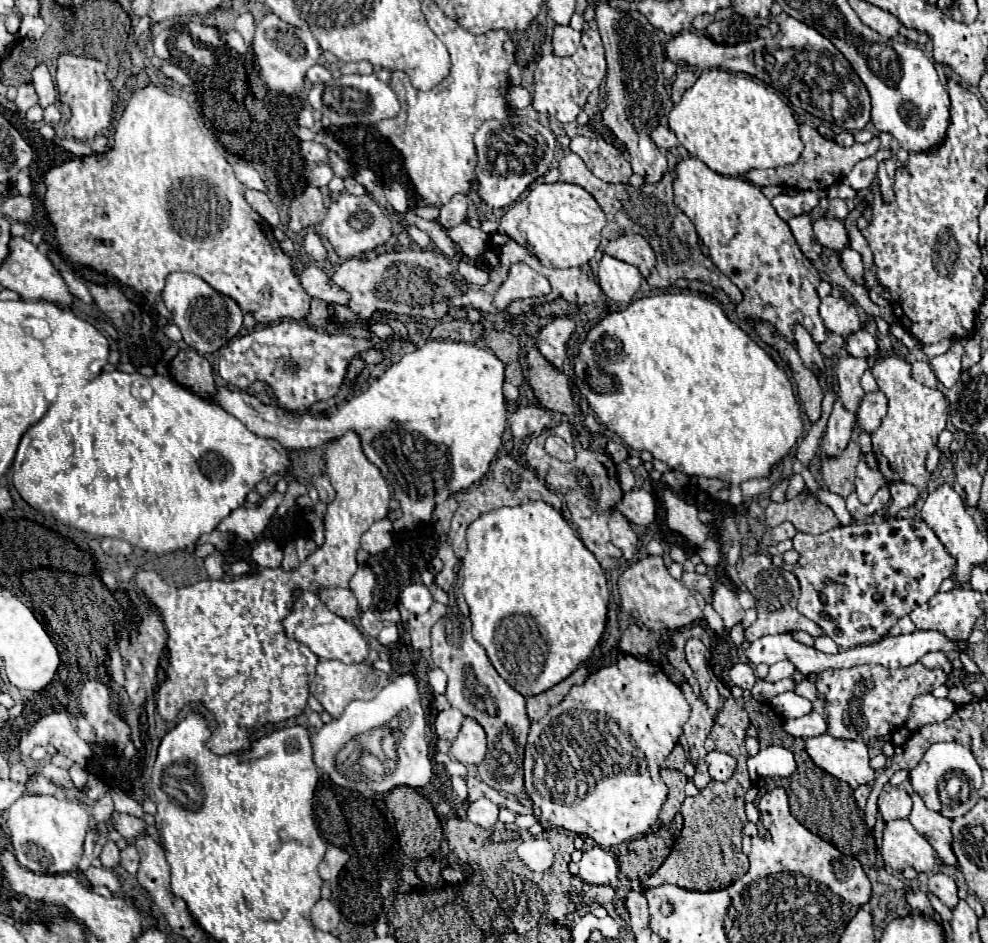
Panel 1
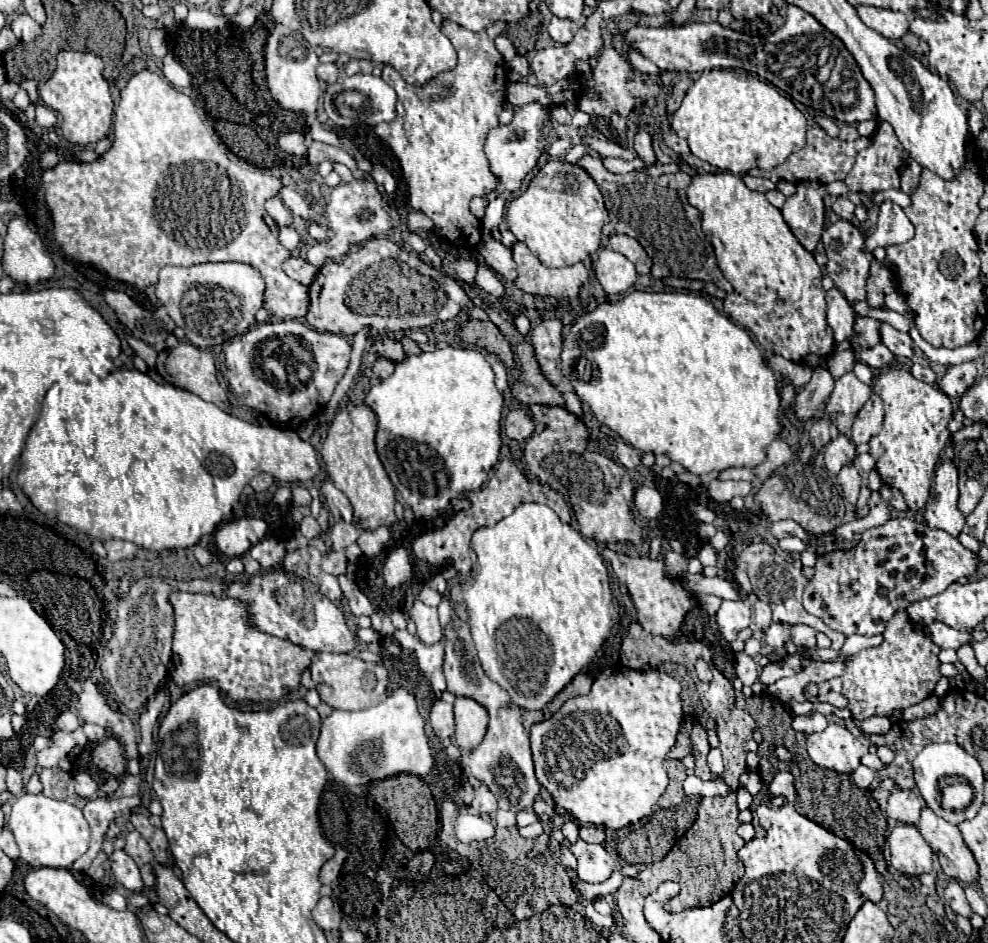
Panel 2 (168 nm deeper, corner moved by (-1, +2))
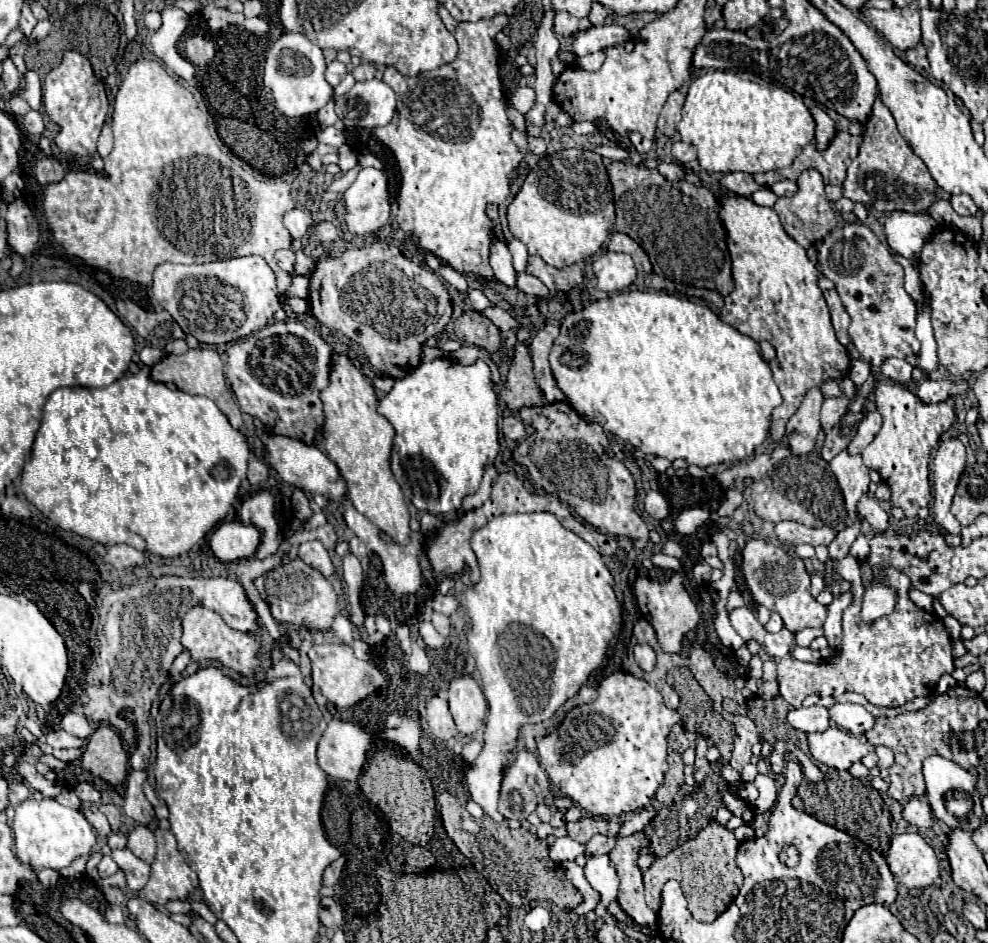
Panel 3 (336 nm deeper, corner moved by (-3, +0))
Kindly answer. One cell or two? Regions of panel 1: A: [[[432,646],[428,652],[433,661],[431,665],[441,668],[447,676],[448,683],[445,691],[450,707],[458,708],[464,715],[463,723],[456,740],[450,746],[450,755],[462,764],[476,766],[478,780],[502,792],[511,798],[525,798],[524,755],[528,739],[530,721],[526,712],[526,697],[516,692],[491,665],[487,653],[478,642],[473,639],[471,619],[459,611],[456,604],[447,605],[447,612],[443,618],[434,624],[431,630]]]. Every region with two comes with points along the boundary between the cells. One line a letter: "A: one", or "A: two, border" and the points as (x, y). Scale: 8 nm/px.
A: two, border (464, 717), (474, 718), (482, 727), (486, 736), (486, 751), (482, 760), (476, 766)

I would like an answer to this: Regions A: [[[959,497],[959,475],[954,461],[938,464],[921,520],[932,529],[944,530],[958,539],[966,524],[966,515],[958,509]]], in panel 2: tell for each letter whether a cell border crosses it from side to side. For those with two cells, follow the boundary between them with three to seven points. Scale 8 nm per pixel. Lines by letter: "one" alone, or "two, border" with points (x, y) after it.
A: one

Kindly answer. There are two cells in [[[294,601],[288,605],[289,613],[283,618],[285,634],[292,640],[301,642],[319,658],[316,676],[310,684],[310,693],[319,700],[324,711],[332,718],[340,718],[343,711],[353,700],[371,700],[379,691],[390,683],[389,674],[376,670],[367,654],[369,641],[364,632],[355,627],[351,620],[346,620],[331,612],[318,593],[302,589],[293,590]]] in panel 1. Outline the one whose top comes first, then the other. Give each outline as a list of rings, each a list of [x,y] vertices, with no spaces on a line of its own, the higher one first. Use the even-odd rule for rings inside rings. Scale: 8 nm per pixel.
[[[302,589],[293,590],[294,601],[288,605],[289,613],[283,618],[282,625],[285,634],[292,640],[301,642],[308,647],[319,659],[339,660],[345,664],[367,662],[369,641],[364,632],[355,627],[351,620],[346,620],[331,612],[324,602],[319,599],[318,593]]]
[[[319,659],[316,676],[310,684],[310,693],[319,700],[332,718],[340,718],[353,700],[371,700],[391,681],[389,674],[376,670],[371,661],[345,664],[339,660]]]

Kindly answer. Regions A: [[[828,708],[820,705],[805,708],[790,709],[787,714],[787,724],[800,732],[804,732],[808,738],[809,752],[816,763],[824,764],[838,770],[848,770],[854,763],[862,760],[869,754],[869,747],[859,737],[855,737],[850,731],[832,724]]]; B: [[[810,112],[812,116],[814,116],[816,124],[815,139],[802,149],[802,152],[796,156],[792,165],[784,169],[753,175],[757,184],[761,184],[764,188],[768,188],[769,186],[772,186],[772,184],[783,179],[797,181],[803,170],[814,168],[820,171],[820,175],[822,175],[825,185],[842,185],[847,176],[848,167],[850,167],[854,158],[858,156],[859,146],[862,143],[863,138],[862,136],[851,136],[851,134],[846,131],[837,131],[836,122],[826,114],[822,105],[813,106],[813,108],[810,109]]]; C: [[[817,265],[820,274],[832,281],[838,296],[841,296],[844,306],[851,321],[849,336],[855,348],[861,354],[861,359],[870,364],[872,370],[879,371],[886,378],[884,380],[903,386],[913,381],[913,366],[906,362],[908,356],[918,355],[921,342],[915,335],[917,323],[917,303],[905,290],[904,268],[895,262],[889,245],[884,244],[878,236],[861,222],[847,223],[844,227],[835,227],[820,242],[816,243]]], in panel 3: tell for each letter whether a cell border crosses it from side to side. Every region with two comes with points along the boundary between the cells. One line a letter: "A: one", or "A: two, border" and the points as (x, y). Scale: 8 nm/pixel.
A: two, border (832, 724), (822, 731), (806, 734)
B: two, border (837, 131), (829, 141), (829, 144), (822, 150), (813, 145), (813, 140)
C: two, border (904, 359), (889, 357), (881, 365), (879, 371)

